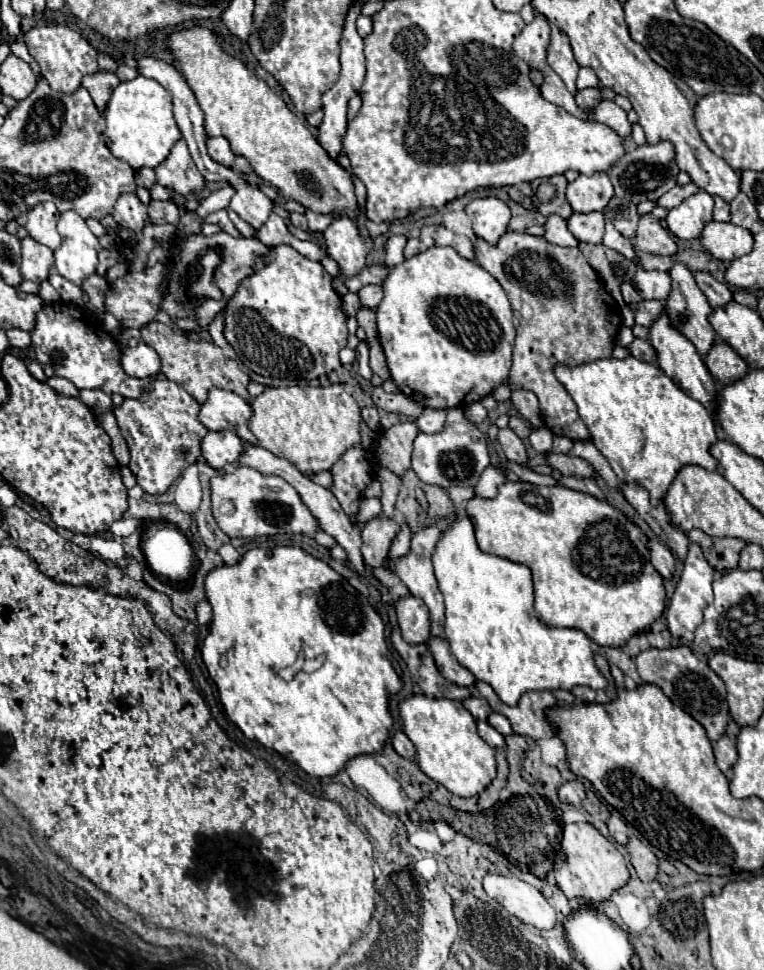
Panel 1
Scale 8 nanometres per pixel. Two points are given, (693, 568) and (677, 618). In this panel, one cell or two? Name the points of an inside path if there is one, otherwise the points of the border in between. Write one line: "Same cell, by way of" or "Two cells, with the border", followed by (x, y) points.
Same cell, by way of (691, 595)

